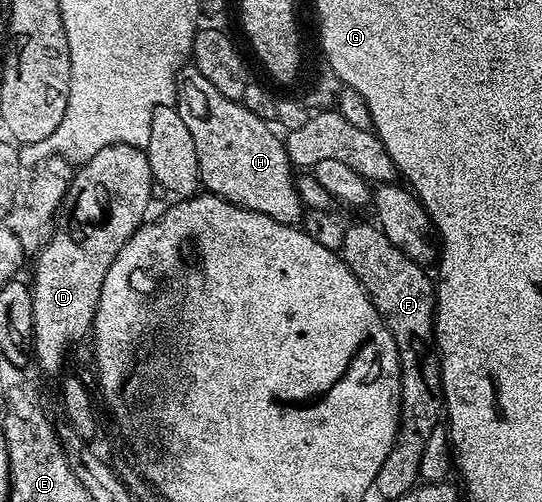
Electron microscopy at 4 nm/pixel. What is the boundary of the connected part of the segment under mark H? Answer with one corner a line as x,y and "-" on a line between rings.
186,67
177,75
176,109
187,125
195,143
201,172
200,184
216,197
227,199
244,209
259,211
284,225
300,226
303,221
303,206
295,184
295,166
289,160
284,140
269,130
264,116
252,114
242,103
227,99
211,87
208,79
203,79
201,72

